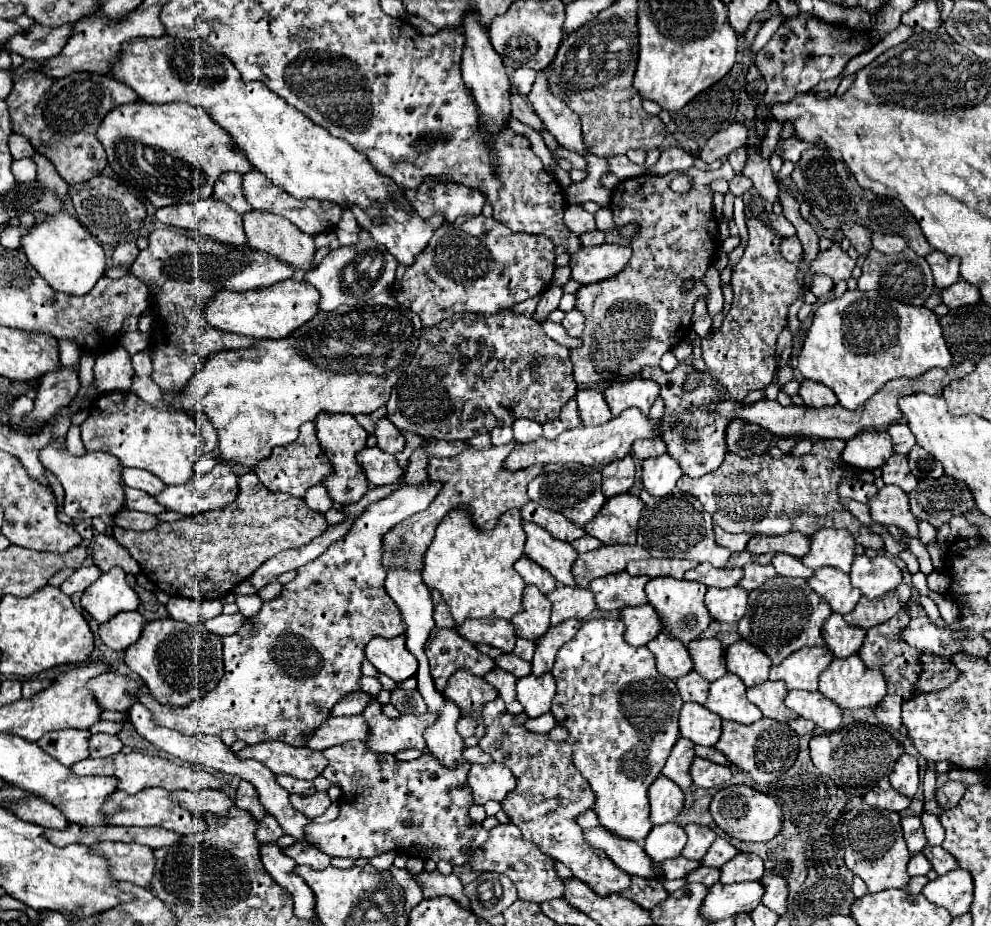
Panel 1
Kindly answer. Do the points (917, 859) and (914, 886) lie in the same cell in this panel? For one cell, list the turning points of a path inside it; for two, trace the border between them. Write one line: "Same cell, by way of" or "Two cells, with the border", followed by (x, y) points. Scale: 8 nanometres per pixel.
Two cells, with the border (911, 877), (926, 875)

